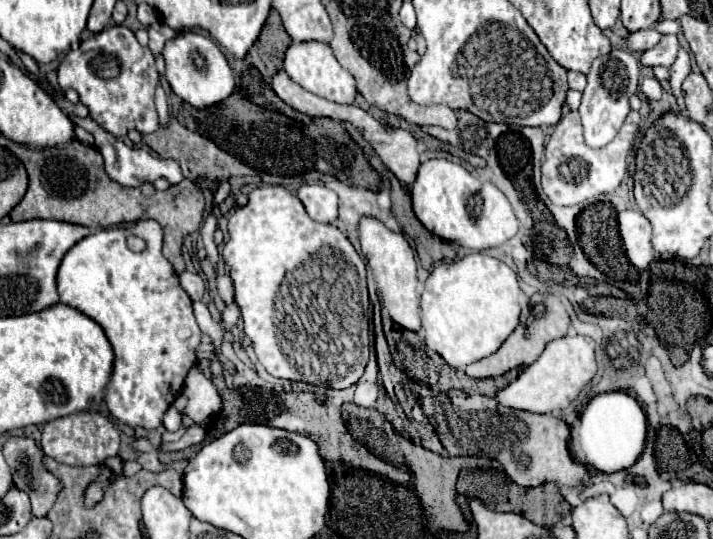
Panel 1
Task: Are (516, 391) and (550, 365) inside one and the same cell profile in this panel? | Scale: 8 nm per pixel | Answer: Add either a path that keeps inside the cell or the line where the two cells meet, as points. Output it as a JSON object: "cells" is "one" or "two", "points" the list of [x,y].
{"cells":"one","points":[[531,373]]}

